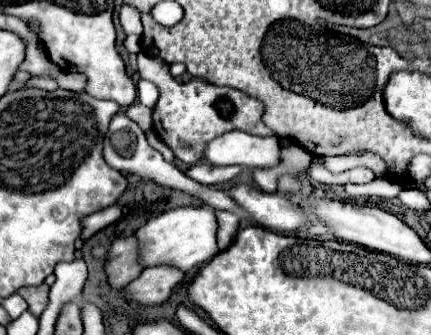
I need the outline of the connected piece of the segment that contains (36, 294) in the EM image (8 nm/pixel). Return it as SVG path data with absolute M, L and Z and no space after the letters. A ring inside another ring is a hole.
M41 284L41 286L25 286L25 288L19 288L17 294L21 298L25 298L25 302L29 304L29 310L33 316L41 316L41 312L45 310L47 306L47 300L49 300L49 286L47 284Z

